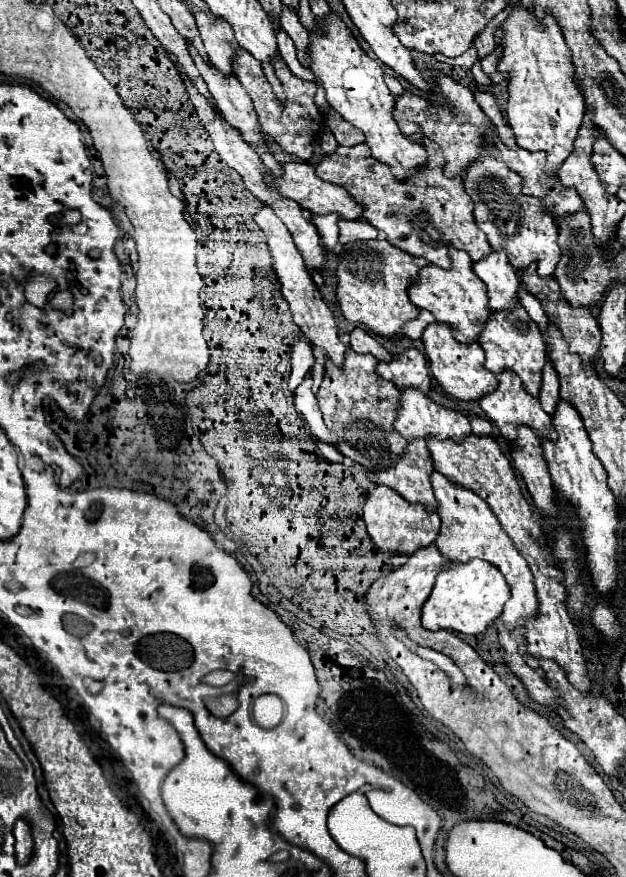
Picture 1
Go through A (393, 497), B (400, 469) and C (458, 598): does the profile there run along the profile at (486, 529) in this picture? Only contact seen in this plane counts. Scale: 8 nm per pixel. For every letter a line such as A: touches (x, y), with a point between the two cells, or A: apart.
A: touches (439, 528)
B: touches (433, 491)
C: touches (497, 569)

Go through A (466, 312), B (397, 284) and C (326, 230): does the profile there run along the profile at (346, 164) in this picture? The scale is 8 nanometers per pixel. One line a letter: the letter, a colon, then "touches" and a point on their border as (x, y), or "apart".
A: touches (449, 257)
B: touches (400, 248)
C: apart

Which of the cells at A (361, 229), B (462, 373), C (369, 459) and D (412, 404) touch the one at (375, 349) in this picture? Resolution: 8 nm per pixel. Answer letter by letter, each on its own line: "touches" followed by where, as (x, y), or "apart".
A: apart
B: apart
C: touches (363, 353)
D: apart

